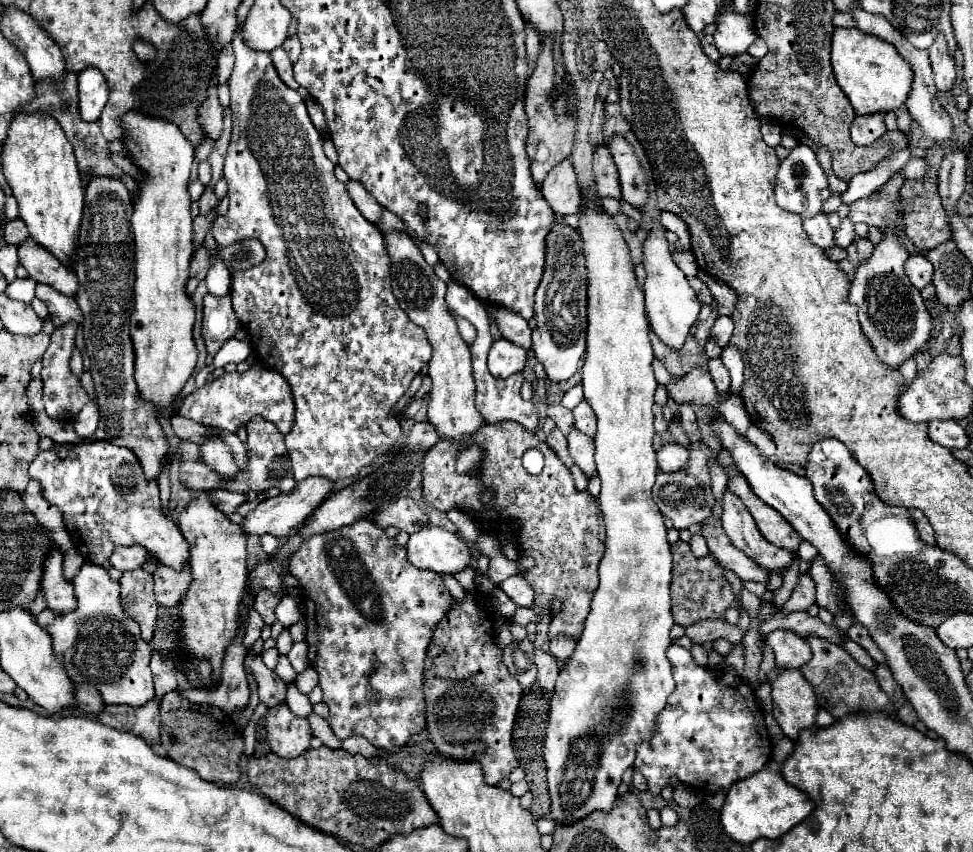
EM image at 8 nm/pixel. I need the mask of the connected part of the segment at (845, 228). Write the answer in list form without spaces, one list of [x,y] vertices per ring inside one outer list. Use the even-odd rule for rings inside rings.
[[[849,219],[841,221],[841,227],[835,231],[835,247],[843,247],[847,249],[855,239],[855,229],[853,229],[853,223]]]

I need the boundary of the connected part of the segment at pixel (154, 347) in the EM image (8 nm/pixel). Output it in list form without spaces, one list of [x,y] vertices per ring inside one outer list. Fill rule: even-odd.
[[[133,113],[123,117],[125,145],[135,163],[147,173],[131,217],[135,235],[135,311],[131,313],[131,337],[135,345],[135,381],[141,395],[153,401],[159,413],[175,413],[175,397],[191,377],[197,363],[193,343],[195,307],[185,293],[189,261],[193,257],[191,215],[187,179],[193,163],[193,147],[175,123]]]

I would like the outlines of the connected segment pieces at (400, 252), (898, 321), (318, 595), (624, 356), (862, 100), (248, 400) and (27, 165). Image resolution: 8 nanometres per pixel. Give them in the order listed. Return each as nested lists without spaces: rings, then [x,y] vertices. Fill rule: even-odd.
[[[387,231],[385,249],[391,259],[391,287],[399,301],[399,307],[409,315],[409,319],[423,327],[427,339],[433,347],[433,357],[429,361],[429,377],[433,387],[429,391],[427,419],[435,425],[441,437],[449,441],[461,441],[465,435],[473,435],[485,421],[475,409],[475,385],[471,377],[471,351],[469,345],[457,331],[455,319],[451,317],[445,303],[447,285],[435,275],[419,251],[419,245],[405,231]]]
[[[899,209],[897,219],[891,219],[883,229],[883,237],[875,245],[871,257],[857,265],[849,291],[849,303],[859,307],[859,321],[863,335],[869,339],[871,347],[875,349],[877,359],[889,367],[899,367],[901,363],[911,359],[915,351],[919,351],[919,347],[923,347],[929,341],[933,329],[931,315],[923,305],[921,293],[911,285],[911,281],[907,281],[903,269],[905,261],[909,259],[909,253],[899,241],[901,221],[903,221],[903,211]]]
[[[361,519],[359,523],[353,523],[351,527],[341,527],[339,531],[321,533],[321,535],[313,535],[311,539],[307,539],[307,543],[303,543],[303,547],[299,547],[299,551],[291,557],[291,575],[295,575],[299,579],[299,585],[305,589],[307,599],[315,605],[315,611],[307,613],[309,663],[319,673],[323,701],[329,705],[329,719],[327,721],[329,721],[333,733],[339,739],[345,739],[351,735],[361,735],[369,743],[373,743],[375,747],[383,747],[387,751],[401,747],[403,743],[409,741],[411,735],[419,733],[425,727],[425,703],[423,703],[423,689],[421,689],[423,687],[423,671],[425,671],[423,659],[425,659],[425,651],[427,651],[427,645],[431,641],[435,623],[439,619],[443,619],[443,615],[453,605],[453,597],[447,591],[447,587],[443,585],[441,575],[435,571],[423,571],[423,569],[411,567],[411,563],[407,563],[407,557],[405,557],[405,547],[395,545],[395,541],[389,539],[383,529],[379,529],[371,523],[371,519]]]
[[[589,207],[579,217],[579,233],[583,235],[583,253],[589,269],[587,355],[581,373],[585,397],[597,415],[595,461],[601,477],[599,505],[607,531],[607,549],[599,563],[601,583],[593,595],[583,635],[577,641],[573,657],[559,673],[557,691],[553,691],[549,709],[543,759],[547,765],[547,783],[551,793],[551,819],[557,823],[575,823],[591,811],[611,811],[621,775],[633,765],[635,749],[655,735],[659,713],[667,707],[667,699],[675,691],[671,667],[665,657],[665,651],[671,645],[669,629],[673,625],[669,597],[671,551],[663,515],[651,497],[651,487],[657,475],[653,451],[655,429],[651,413],[657,381],[651,367],[653,349],[649,343],[643,289],[635,279],[621,229],[605,211]]]
[[[835,27],[831,43],[831,65],[839,87],[849,97],[857,115],[895,111],[905,103],[909,95],[911,89],[909,63],[895,51],[893,45],[879,37],[861,33],[855,27],[853,29]]]
[[[255,363],[245,373],[225,373],[213,379],[205,387],[187,395],[181,405],[183,405],[183,417],[209,425],[209,427],[233,431],[233,433],[237,431],[239,425],[259,415],[275,423],[275,427],[285,435],[291,431],[293,417],[295,417],[295,405],[293,405],[289,383],[277,371],[271,371],[269,367],[263,367],[261,363]]]
[[[19,113],[11,121],[11,131],[7,133],[7,143],[3,145],[3,173],[13,189],[13,195],[19,203],[19,215],[23,217],[29,235],[49,249],[63,265],[71,265],[71,257],[75,255],[77,249],[77,235],[79,235],[79,225],[81,225],[81,215],[83,215],[83,181],[77,169],[77,161],[73,155],[73,147],[67,141],[63,129],[59,123],[49,117],[47,113]]]

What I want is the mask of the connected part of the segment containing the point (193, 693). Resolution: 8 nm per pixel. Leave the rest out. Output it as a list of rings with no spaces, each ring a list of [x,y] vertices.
[[[243,625],[239,635],[235,637],[235,643],[227,649],[223,663],[223,677],[215,691],[177,690],[179,695],[198,705],[215,705],[223,709],[227,715],[231,715],[235,709],[245,707],[249,703],[249,683],[247,683],[247,673],[243,669],[243,655],[247,653],[247,649],[243,647],[241,637],[243,637]]]

